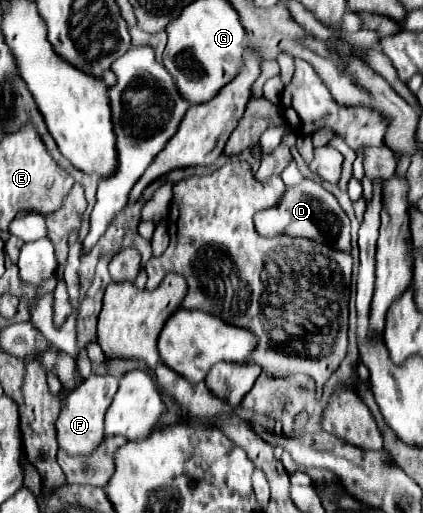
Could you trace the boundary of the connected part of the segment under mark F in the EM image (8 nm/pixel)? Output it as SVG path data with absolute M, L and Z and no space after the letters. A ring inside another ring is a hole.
M91 374L89 378L83 380L81 386L77 386L75 390L71 390L67 394L67 400L55 422L57 442L59 442L61 450L65 450L71 456L79 456L79 454L91 454L91 450L95 450L95 446L99 446L99 442L105 438L103 418L105 418L107 406L111 404L111 398L115 396L117 388L119 388L119 380L115 376Z

